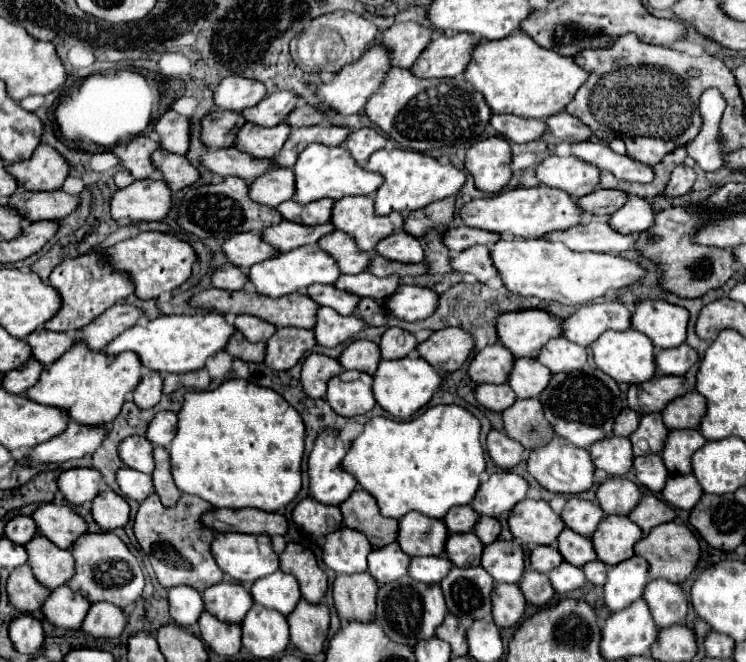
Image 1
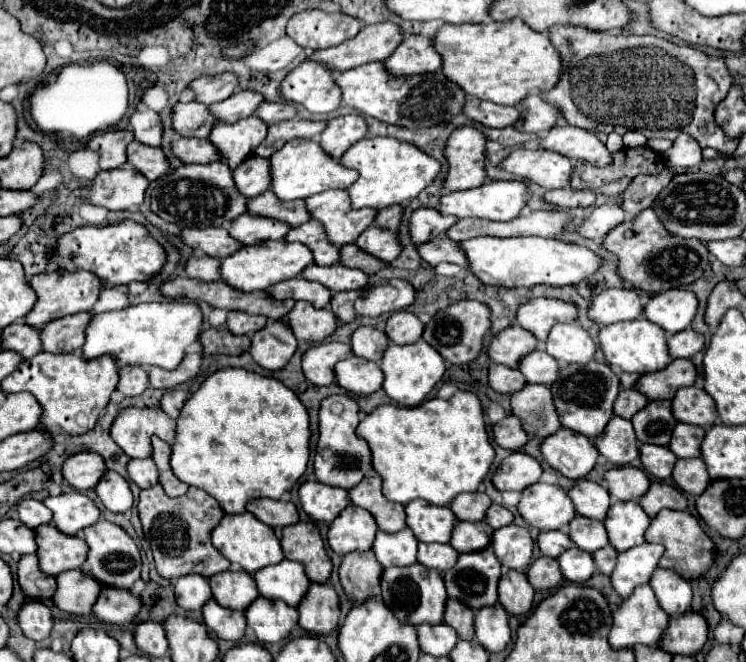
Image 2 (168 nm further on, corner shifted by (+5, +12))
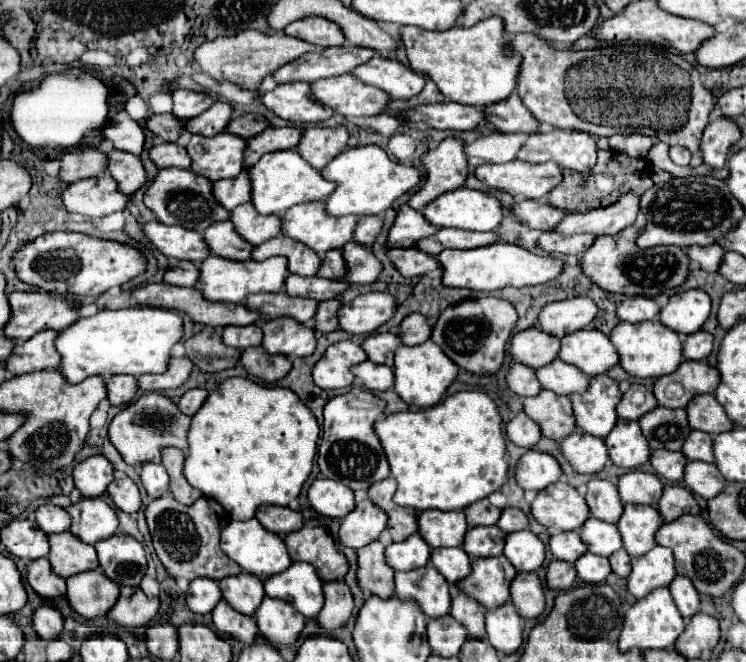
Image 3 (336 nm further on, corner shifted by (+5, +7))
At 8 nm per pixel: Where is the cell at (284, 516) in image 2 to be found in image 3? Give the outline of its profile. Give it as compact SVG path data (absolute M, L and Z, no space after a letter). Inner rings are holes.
M263 505L257 511L259 523L277 535L287 535L293 531L299 531L303 527L303 517L299 511L291 511L289 507L277 507L277 505Z

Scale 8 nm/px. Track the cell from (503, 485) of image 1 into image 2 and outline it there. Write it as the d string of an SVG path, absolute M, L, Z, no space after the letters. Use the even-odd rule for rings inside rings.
M513 452L507 456L493 474L493 486L497 490L523 490L535 484L541 476L541 464L523 452Z

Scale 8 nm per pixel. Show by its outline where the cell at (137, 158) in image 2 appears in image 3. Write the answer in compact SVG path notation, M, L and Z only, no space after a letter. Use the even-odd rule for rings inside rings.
M117 149L107 151L107 173L117 181L119 193L125 195L131 195L145 183L145 169L141 159Z

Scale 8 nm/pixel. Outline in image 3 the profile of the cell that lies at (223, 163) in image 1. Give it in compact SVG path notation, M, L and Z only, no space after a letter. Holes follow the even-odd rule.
M157 141L151 151L149 151L151 161L157 167L179 167L179 169L187 169L187 165L191 163L187 157L187 149L177 145L177 143L165 143L165 141Z

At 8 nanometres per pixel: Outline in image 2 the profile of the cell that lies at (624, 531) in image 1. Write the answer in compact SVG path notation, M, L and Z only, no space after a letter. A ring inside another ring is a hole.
M615 502L609 506L607 516L603 520L609 544L617 552L625 552L633 546L645 542L643 534L649 526L649 516L637 502Z

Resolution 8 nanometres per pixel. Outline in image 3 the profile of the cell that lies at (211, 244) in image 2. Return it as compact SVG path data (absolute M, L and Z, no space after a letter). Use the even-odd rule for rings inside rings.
M149 221L143 225L143 233L149 243L153 243L167 259L187 259L201 261L209 257L203 245L203 235L183 227L169 227L159 221Z

